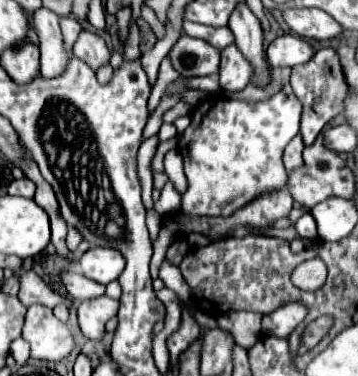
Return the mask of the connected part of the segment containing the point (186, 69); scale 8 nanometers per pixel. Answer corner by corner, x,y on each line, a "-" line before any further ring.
181,35
171,49
171,63
181,77
217,75
221,63
221,51
215,51
207,41

